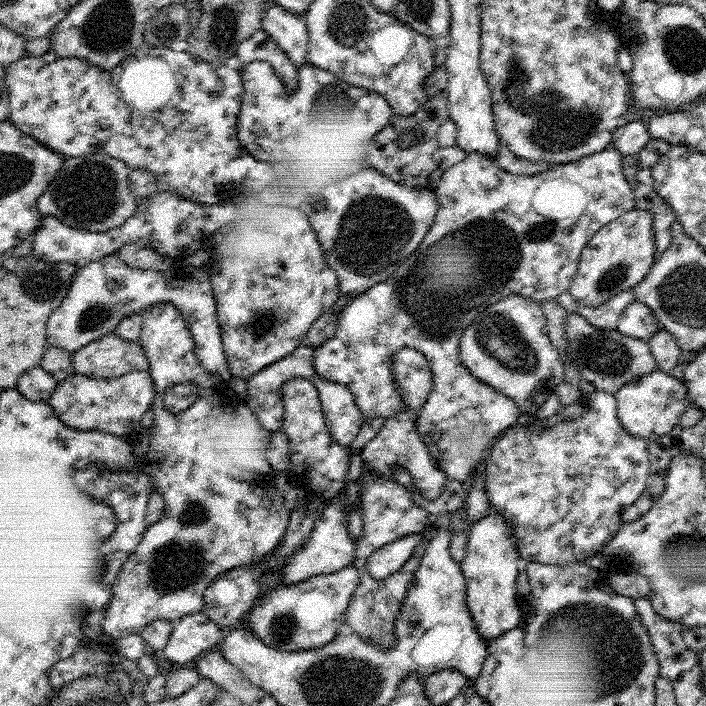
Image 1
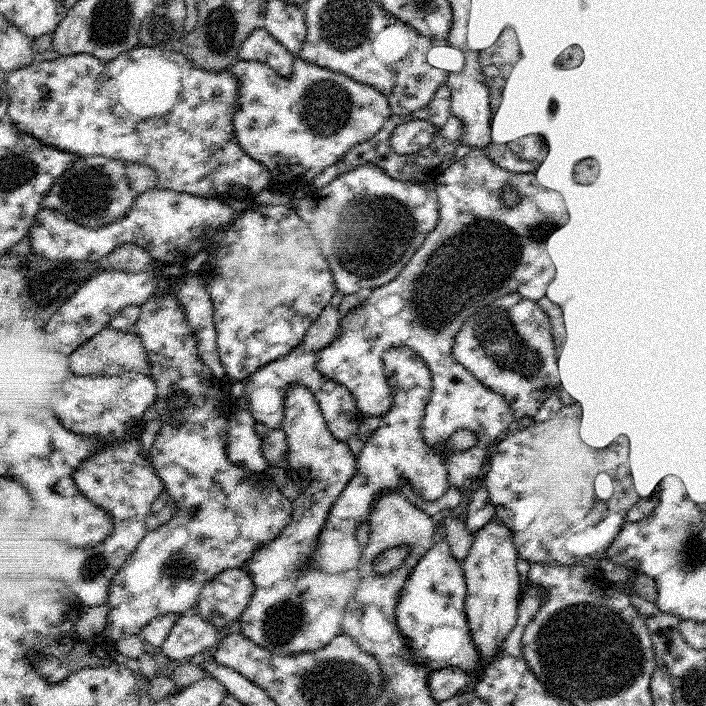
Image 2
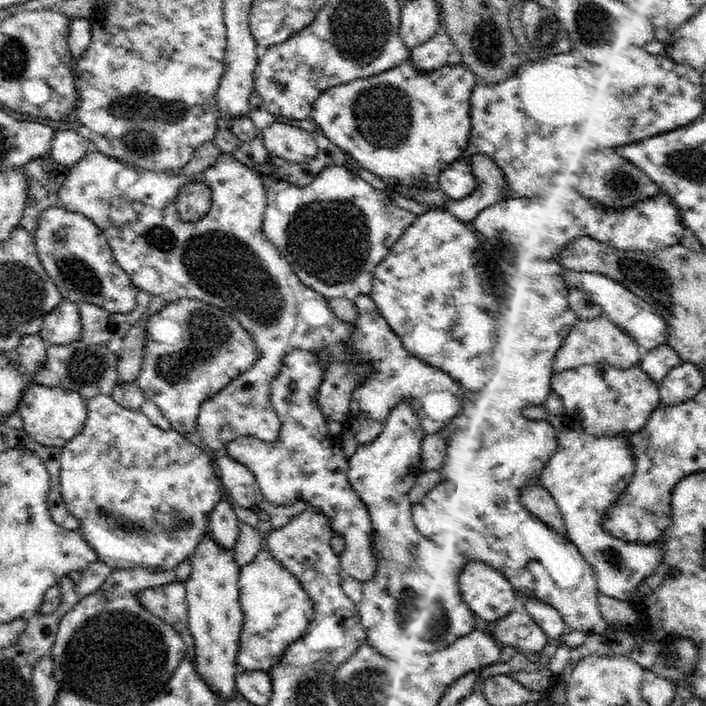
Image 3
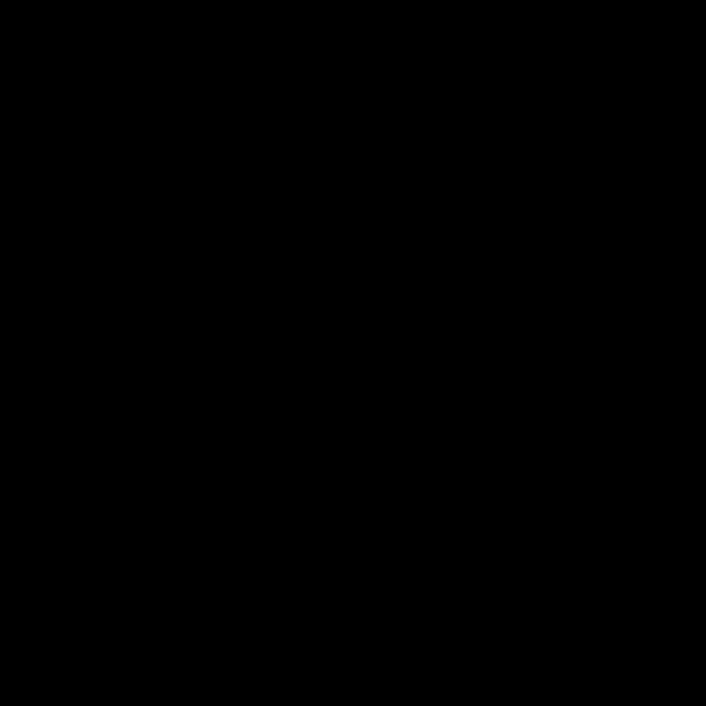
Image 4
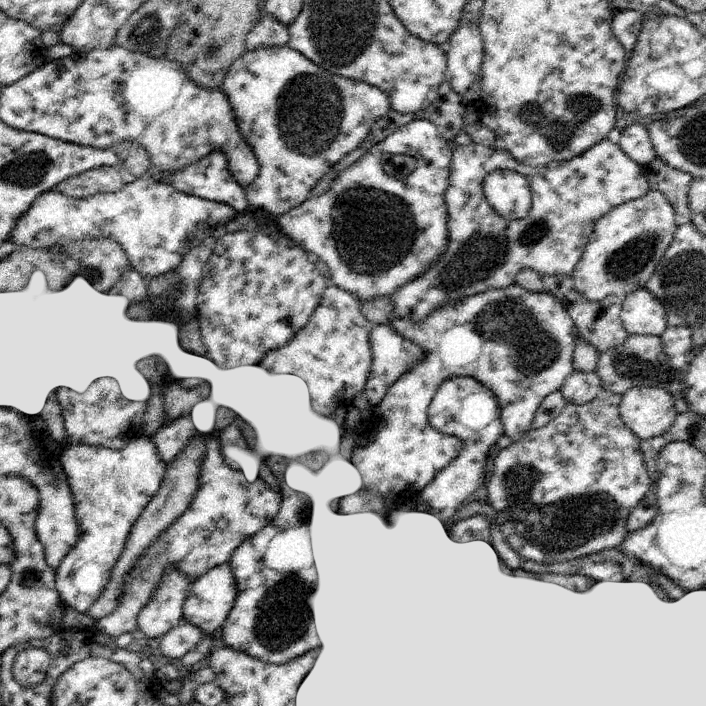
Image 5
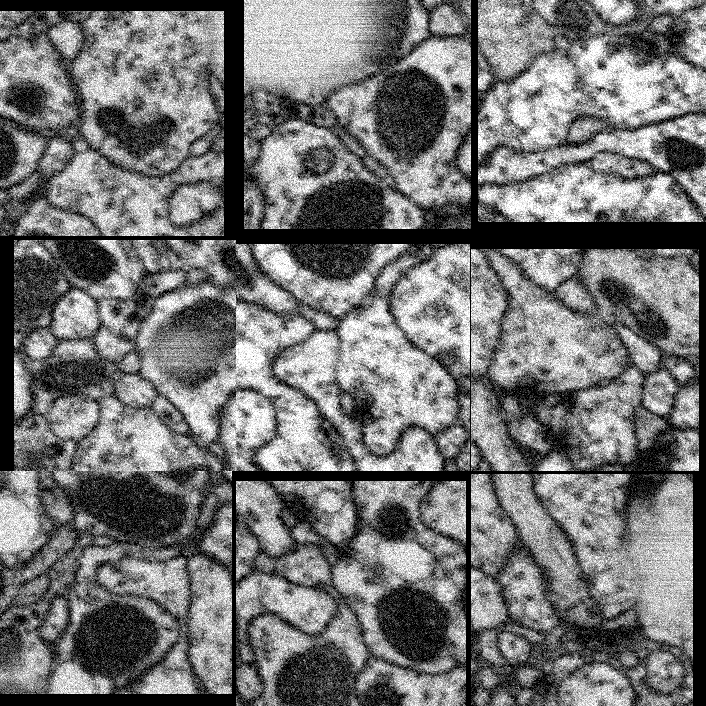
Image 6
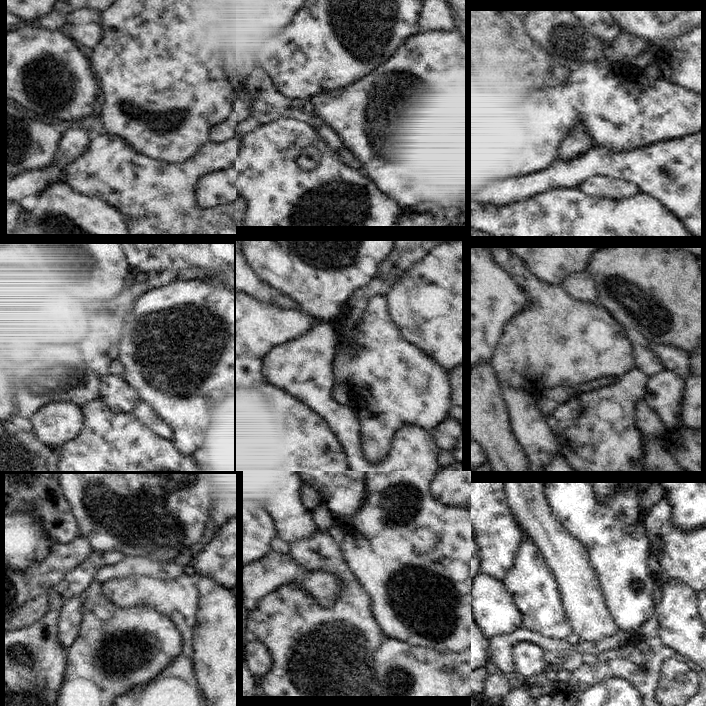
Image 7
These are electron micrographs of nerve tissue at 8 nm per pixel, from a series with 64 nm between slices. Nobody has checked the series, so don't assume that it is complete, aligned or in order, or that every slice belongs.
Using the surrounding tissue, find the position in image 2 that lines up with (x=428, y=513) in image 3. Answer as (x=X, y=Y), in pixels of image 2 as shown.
(x=275, y=506)

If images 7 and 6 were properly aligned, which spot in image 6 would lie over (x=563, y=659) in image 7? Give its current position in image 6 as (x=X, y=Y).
(x=549, y=650)

